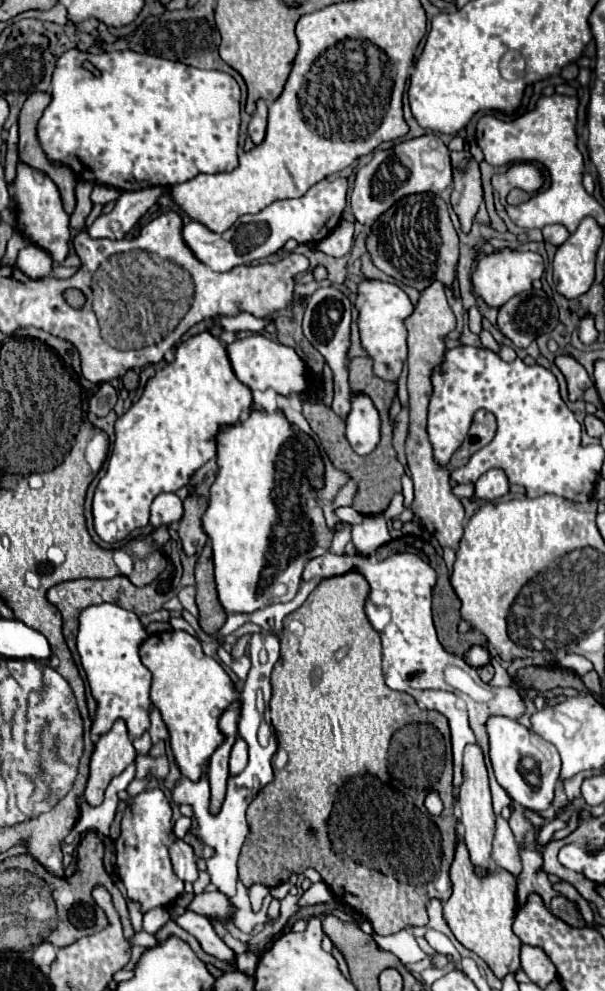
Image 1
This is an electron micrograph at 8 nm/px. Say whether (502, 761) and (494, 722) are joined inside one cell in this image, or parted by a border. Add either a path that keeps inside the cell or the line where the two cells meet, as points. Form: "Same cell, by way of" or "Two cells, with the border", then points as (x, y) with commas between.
Same cell, by way of (499, 742)

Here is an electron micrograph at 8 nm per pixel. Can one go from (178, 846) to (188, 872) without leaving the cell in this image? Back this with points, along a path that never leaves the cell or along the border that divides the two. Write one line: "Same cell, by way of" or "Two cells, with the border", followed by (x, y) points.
Same cell, by way of (189, 859)

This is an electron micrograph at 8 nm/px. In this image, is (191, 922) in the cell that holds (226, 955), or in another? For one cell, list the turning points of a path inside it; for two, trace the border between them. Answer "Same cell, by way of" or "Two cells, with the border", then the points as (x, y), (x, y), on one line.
Same cell, by way of (217, 944), (197, 931)

